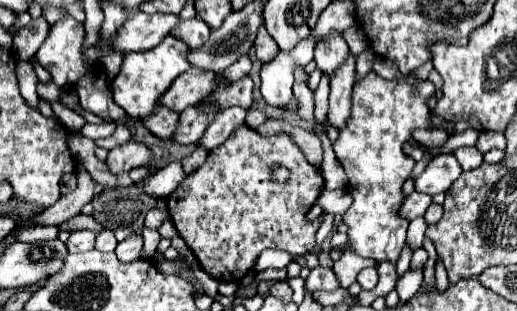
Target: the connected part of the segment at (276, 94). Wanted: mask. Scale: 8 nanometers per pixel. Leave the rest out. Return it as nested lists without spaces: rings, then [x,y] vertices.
[[[306,38],[295,48],[286,53],[279,52],[277,58],[265,64],[260,70],[260,92],[265,102],[273,108],[283,108],[293,100],[291,86],[293,86],[293,68],[305,66],[314,59],[315,44]]]

